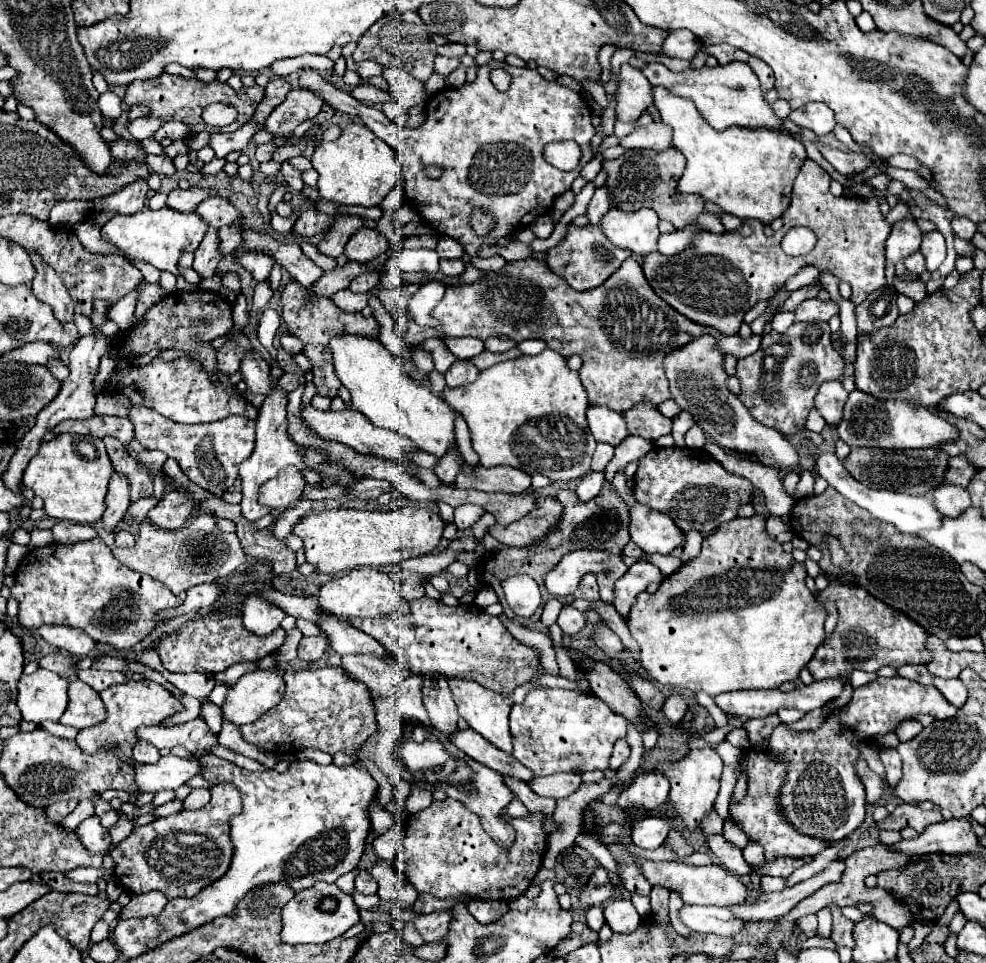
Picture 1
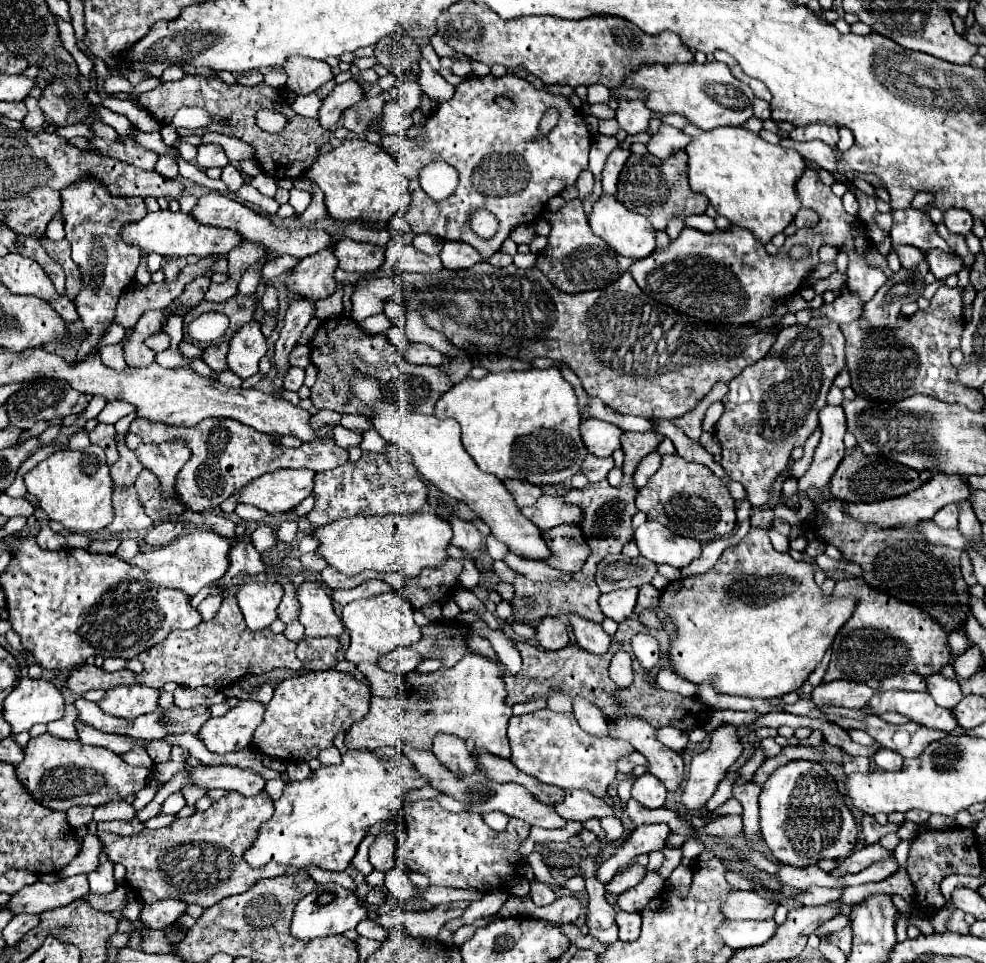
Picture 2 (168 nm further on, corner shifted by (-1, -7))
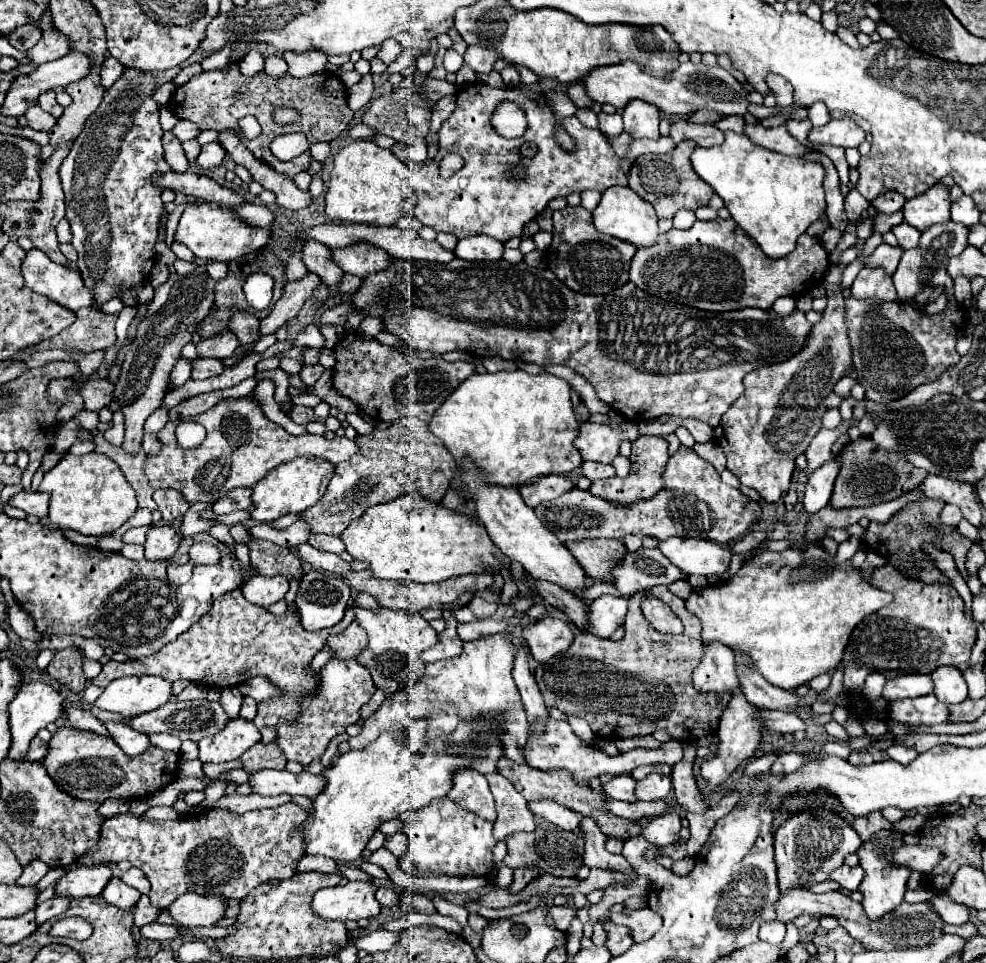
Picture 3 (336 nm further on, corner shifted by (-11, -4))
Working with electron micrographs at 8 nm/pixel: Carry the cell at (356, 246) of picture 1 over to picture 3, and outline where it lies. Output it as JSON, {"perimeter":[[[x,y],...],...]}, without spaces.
{"perimeter":[[[352,244],[340,250],[330,250],[332,260],[346,272],[346,274],[356,274],[360,278],[374,274],[378,270],[388,268],[390,256],[384,250],[378,250],[372,244]]]}

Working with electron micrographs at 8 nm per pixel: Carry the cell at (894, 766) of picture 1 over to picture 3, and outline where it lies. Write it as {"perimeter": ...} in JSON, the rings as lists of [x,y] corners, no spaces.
{"perimeter":[[[896,744],[896,746],[890,746],[890,748],[886,750],[886,754],[888,754],[892,760],[900,762],[900,764],[910,764],[910,762],[912,762],[912,760],[918,756],[918,752],[916,752],[914,748],[900,746],[900,744]]]}

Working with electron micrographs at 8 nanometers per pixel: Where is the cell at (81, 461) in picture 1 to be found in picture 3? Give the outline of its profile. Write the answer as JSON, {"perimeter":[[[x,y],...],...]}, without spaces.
{"perimeter":[[[98,452],[84,456],[66,454],[56,468],[46,472],[38,490],[52,496],[48,512],[50,522],[88,536],[100,536],[118,530],[138,508],[134,490],[128,486],[124,474],[120,474],[120,468]]]}

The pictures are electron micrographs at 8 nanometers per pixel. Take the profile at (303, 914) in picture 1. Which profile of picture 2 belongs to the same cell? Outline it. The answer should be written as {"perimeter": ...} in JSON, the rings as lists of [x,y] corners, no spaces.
{"perimeter":[[[324,883],[324,885],[318,885],[312,893],[308,893],[304,899],[298,901],[298,905],[294,909],[292,925],[290,925],[290,935],[300,941],[342,935],[348,929],[356,929],[356,925],[364,919],[368,919],[368,911],[352,891],[346,891],[336,883]]]}

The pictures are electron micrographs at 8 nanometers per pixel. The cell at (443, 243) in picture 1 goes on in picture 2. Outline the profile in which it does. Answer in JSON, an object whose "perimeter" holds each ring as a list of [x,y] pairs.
{"perimeter":[[[444,241],[442,251],[440,251],[440,259],[442,259],[444,269],[458,271],[458,269],[468,269],[468,267],[476,265],[480,261],[480,255],[468,243],[462,243],[462,241]]]}

